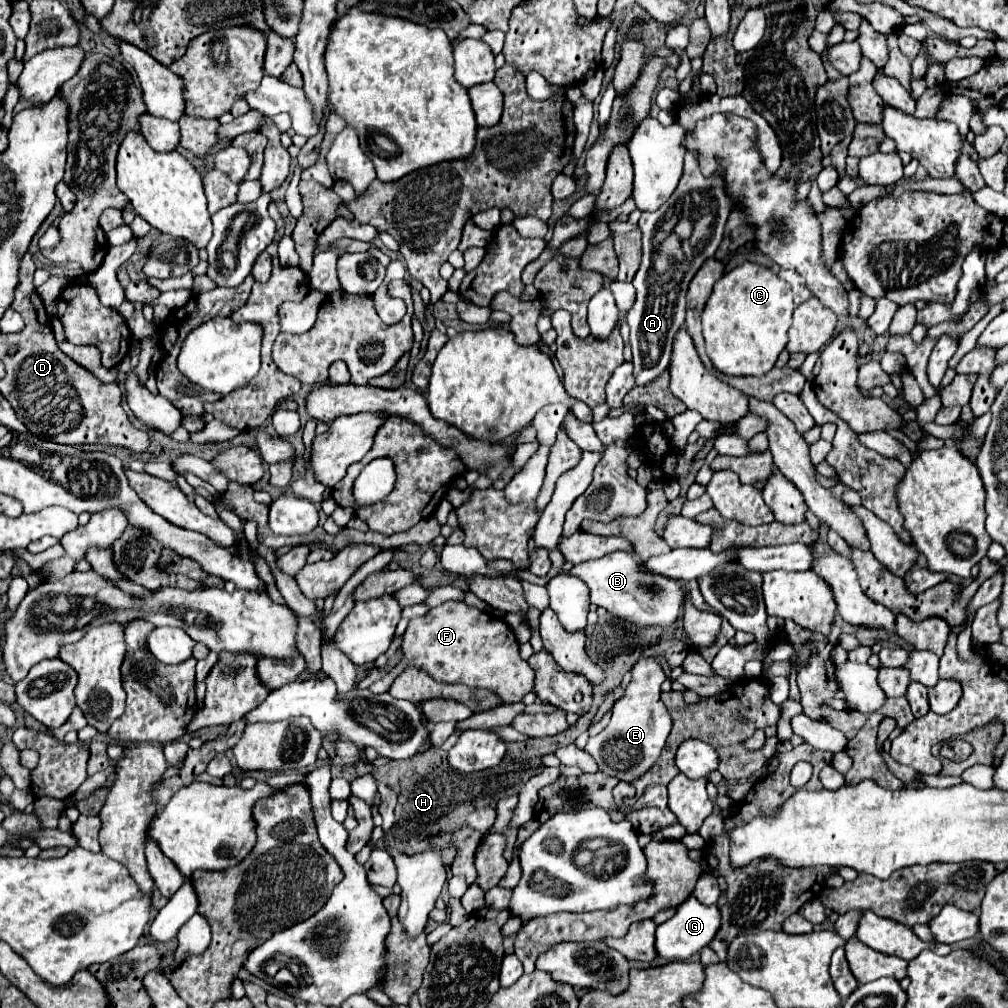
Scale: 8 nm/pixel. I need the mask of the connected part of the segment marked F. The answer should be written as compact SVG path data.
M443 602L431 608L427 616L411 620L401 648L407 660L423 668L431 678L493 690L507 704L519 702L533 688L535 672L519 656L519 642L513 630L503 620L465 602Z

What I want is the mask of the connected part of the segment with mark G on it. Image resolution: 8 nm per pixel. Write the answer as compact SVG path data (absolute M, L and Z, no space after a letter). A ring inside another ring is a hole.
M689 896L677 908L677 912L671 920L667 920L665 924L659 924L657 942L655 942L657 952L661 958L667 958L667 960L687 960L715 938L719 924L721 924L721 916L719 916L717 906L703 906L695 896Z

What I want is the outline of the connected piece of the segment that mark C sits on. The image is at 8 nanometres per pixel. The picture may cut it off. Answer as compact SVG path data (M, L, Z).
M745 262L729 274L725 274L713 288L711 298L703 310L703 336L707 342L707 356L713 362L713 368L725 376L765 376L777 362L779 354L787 346L787 330L791 328L793 316L793 292L787 282L783 282L767 266Z

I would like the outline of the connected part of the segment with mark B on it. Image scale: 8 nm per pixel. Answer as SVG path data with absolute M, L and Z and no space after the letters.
M613 552L599 560L577 564L569 570L569 574L579 576L579 580L587 584L593 604L639 628L671 626L685 602L685 590L679 580L667 580L657 574L641 572L641 564L629 552Z

